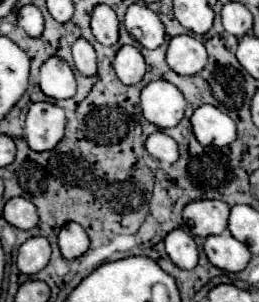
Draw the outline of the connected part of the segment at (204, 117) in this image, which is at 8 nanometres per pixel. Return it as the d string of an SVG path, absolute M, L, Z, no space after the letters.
M201 105L191 117L191 127L201 145L225 147L237 139L233 119L213 105Z

